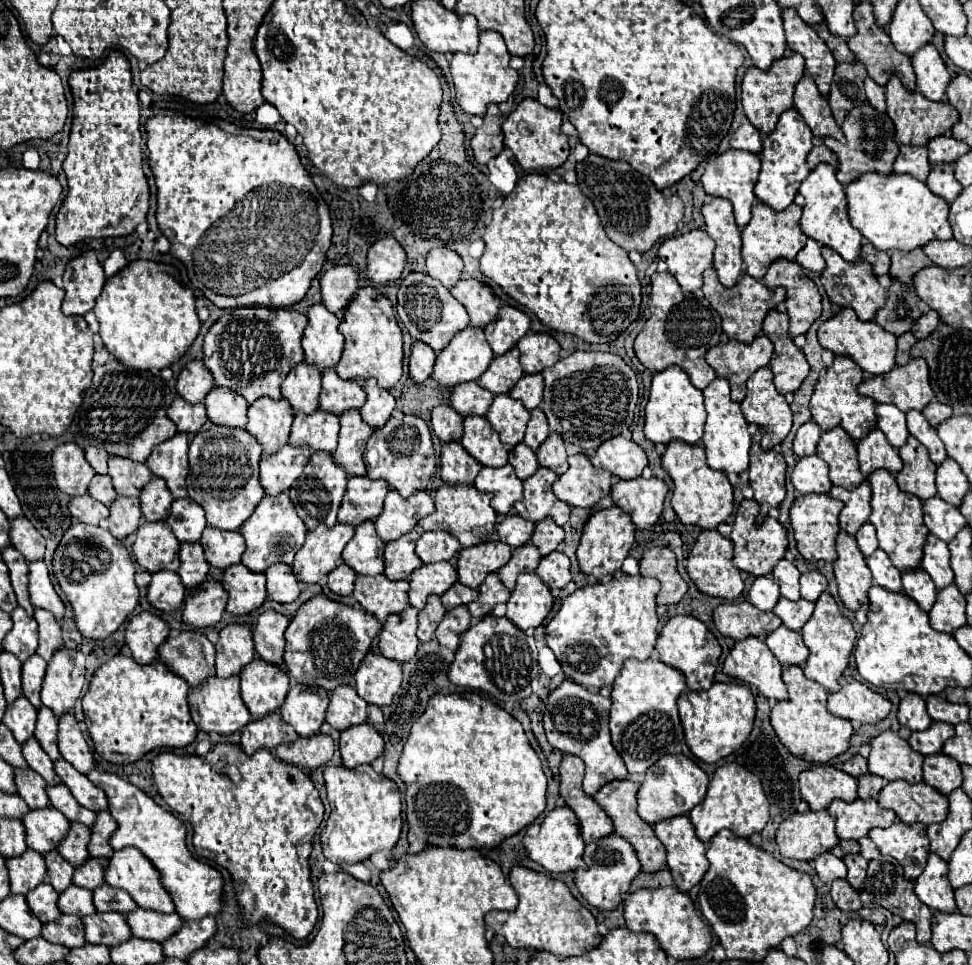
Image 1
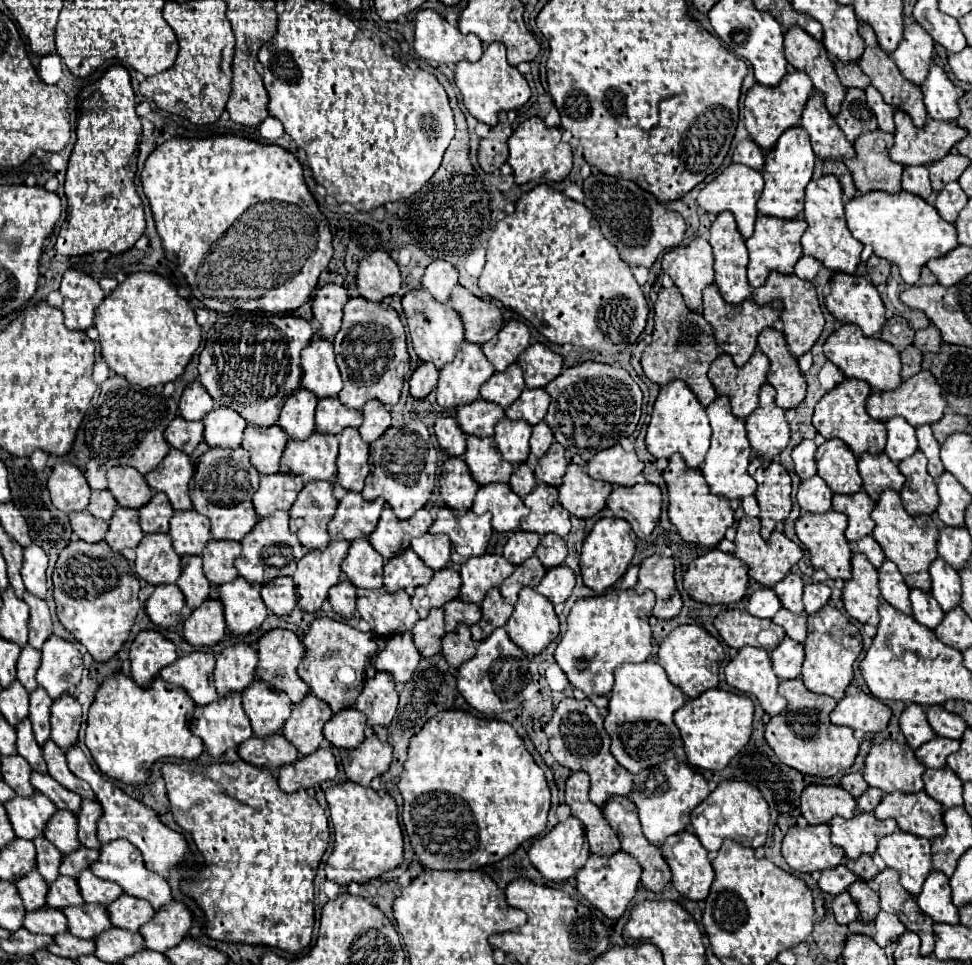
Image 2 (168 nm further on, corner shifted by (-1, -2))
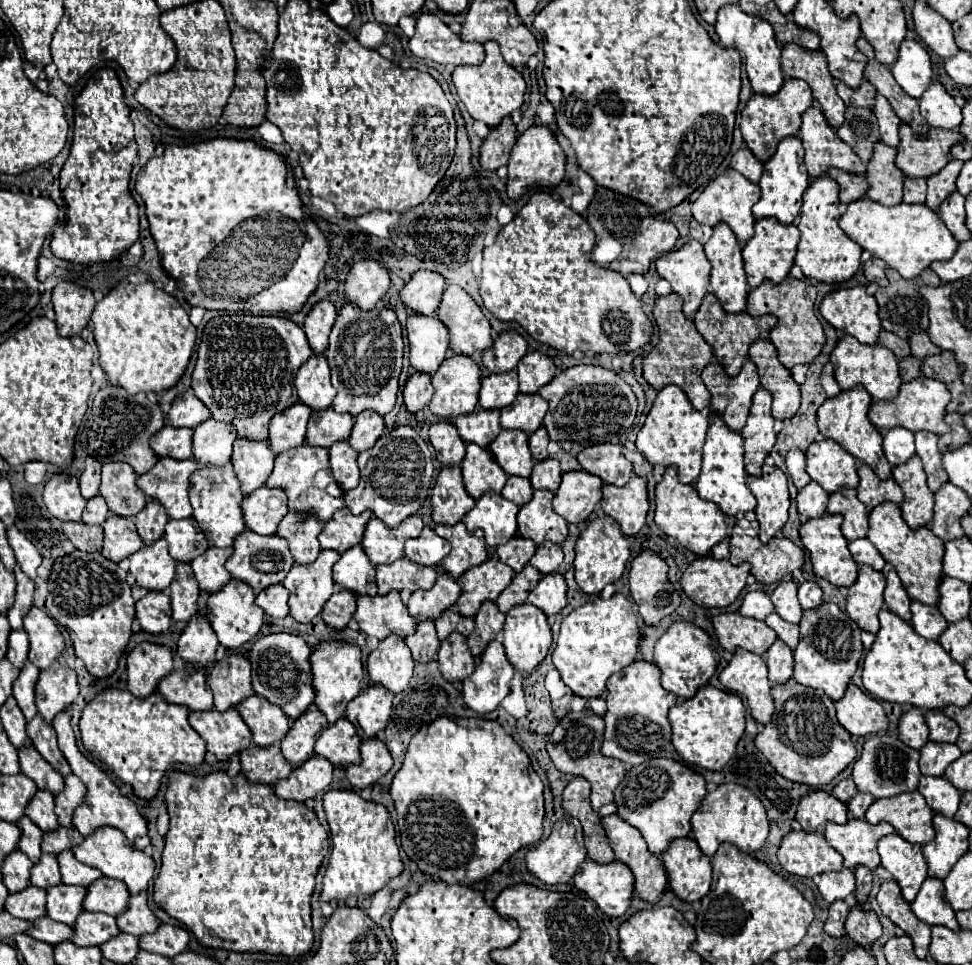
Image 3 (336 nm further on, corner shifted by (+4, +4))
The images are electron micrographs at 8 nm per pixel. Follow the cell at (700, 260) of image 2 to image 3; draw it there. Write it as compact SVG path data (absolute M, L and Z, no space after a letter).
M689 240L687 244L683 244L679 250L673 250L673 252L667 252L663 254L657 262L657 272L661 278L665 278L669 284L671 284L671 290L675 294L679 294L683 298L683 314L687 318L693 318L695 312L699 310L701 306L701 300L703 296L709 292L709 272L711 272L711 264L703 252L703 246L701 242L697 240Z

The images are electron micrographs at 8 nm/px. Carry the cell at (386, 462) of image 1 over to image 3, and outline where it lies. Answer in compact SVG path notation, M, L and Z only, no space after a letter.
M399 426L393 432L383 434L371 450L359 454L359 470L359 486L343 494L345 508L355 516L371 510L375 518L385 522L385 526L397 528L423 506L435 466L427 442L411 426Z

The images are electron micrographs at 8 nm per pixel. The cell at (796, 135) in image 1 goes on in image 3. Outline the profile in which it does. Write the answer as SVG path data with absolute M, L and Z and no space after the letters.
M789 136L777 146L777 152L763 164L763 176L759 182L761 200L753 206L753 216L757 220L777 218L781 224L793 224L793 220L801 212L803 192L807 190L807 186L809 186L809 174L807 174L805 164L803 164L801 140L795 136Z

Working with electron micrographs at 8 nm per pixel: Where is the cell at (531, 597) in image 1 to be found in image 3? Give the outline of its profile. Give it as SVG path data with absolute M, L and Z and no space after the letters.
M531 604L515 606L507 614L507 622L503 628L503 646L509 662L513 664L515 670L521 672L521 676L529 676L547 656L547 650L551 646L551 628L547 624L547 618L541 610L535 610Z

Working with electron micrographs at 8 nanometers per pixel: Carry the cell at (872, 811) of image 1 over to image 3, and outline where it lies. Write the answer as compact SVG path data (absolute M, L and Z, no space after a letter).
M849 820L845 826L839 824L825 824L825 840L843 856L845 868L867 866L875 870L879 866L877 842L879 838L893 834L893 826L881 822L877 826L869 826L865 820Z

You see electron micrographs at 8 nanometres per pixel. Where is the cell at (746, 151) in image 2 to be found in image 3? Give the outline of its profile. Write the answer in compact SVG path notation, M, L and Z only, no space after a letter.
M747 148L737 150L737 154L731 158L731 168L755 184L761 180L761 174L763 174L763 164L757 162L757 158L749 154Z

